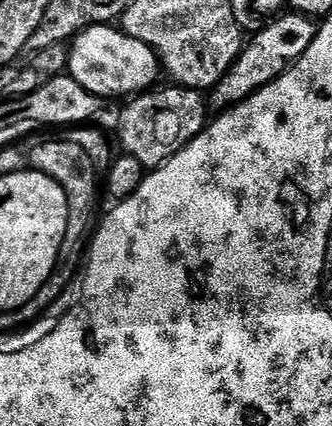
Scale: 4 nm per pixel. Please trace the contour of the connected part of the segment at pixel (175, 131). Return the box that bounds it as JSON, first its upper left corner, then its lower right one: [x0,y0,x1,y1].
[117,88,209,171]

